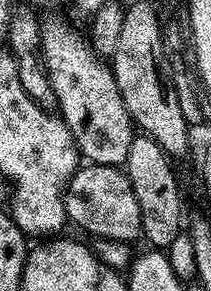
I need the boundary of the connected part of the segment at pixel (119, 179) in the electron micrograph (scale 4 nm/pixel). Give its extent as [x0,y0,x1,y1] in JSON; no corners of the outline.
[65,163,142,242]

